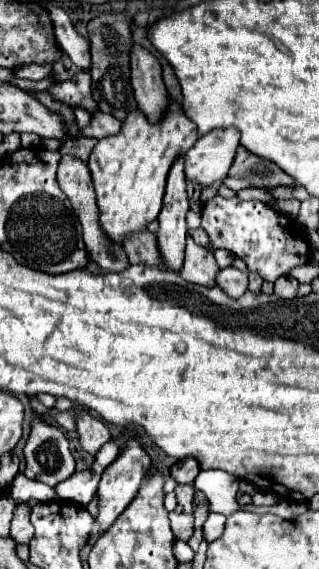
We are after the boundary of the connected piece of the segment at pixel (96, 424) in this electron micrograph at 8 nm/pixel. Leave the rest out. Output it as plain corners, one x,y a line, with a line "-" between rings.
81,408
79,412
71,412
71,414
75,416
75,422
77,422
77,434
79,434
81,448
95,456
99,448
111,440
109,428
105,426
105,422
91,416
85,408

